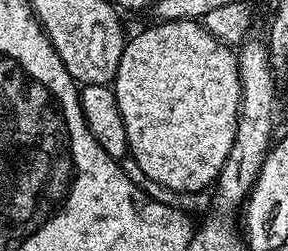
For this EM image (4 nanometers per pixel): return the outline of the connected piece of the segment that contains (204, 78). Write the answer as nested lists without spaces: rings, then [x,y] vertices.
[[[195,20],[153,22],[150,28],[143,29],[138,36],[130,35],[126,39],[123,58],[119,58],[119,70],[111,87],[119,102],[119,114],[123,114],[123,126],[127,126],[129,156],[139,166],[139,170],[143,170],[143,174],[147,174],[147,178],[151,178],[176,192],[205,192],[208,189],[208,184],[210,187],[223,170],[223,162],[227,162],[227,154],[231,154],[231,144],[235,142],[237,119],[241,109],[241,79],[237,65],[237,52],[230,45],[222,44],[221,41],[216,40],[204,23]]]

